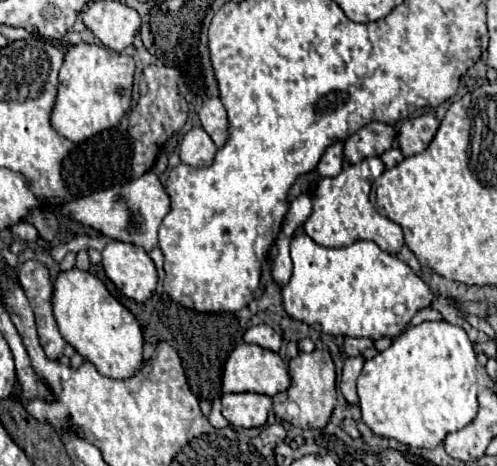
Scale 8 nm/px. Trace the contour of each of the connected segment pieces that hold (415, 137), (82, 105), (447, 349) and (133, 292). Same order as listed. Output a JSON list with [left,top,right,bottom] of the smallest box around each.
[[398,113,440,157],[50,43,134,143],[358,321,478,449],[102,241,158,303]]

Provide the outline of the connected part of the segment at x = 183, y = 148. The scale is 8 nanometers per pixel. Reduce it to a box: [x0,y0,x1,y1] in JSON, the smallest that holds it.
[180,127,218,167]

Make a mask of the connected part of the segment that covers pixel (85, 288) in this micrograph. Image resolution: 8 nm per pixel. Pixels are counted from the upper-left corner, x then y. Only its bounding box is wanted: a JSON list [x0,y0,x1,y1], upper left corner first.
[52,269,142,379]

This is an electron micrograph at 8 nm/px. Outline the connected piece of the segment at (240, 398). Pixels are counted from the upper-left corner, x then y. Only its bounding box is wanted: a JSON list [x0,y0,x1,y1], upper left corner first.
[222,393,272,427]

